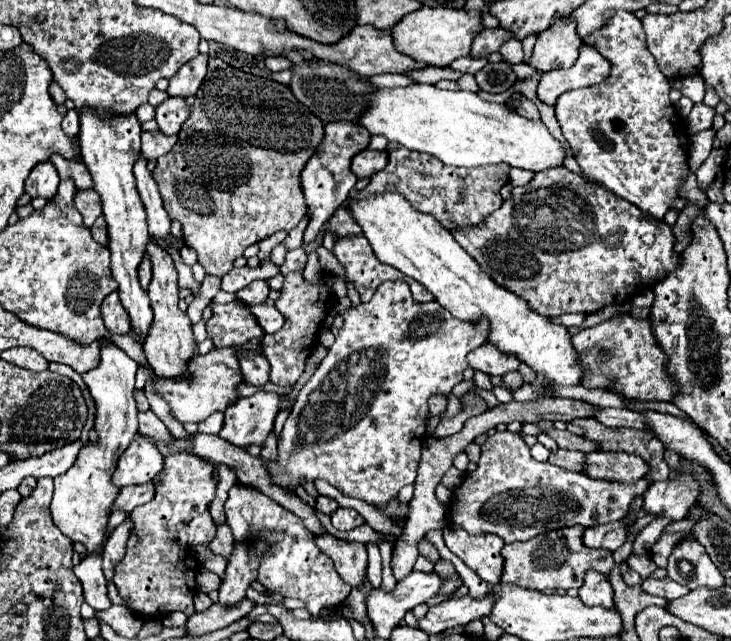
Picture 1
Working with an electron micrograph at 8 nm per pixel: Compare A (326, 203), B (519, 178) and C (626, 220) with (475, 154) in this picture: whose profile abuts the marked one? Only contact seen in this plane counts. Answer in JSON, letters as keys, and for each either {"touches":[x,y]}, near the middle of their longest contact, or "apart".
{"A":{"touches":[364,127]},"B":{"touches":[522,169]},"C":{"touches":[549,168]}}

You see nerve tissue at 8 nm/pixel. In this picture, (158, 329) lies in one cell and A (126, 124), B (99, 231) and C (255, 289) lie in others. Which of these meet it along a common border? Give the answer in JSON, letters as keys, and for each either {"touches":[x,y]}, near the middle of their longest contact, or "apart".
{"A":{"touches":[151,310]},"B":"apart","C":"apart"}

